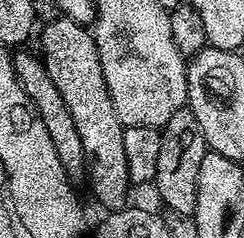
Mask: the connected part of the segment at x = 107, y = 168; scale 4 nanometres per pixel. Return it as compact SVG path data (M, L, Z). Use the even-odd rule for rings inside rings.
M66 18L48 20L42 28L38 33L38 51L45 70L49 70L49 78L53 78L53 86L57 86L61 98L65 98L65 106L69 106L69 114L73 114L77 134L81 134L87 159L86 179L91 180L91 192L103 210L118 210L128 203L127 191L132 191L133 185L129 178L129 162L125 162L124 127L117 118L117 110L113 110L109 86L105 86L92 29Z

